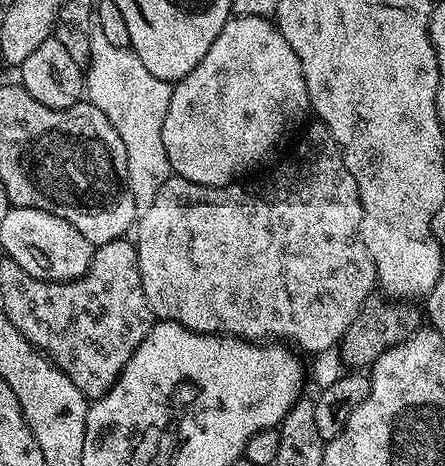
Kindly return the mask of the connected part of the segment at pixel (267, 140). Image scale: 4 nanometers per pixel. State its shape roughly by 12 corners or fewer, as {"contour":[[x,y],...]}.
{"contour":[[233,16],[176,81],[163,150],[222,188],[309,111],[272,19]]}

